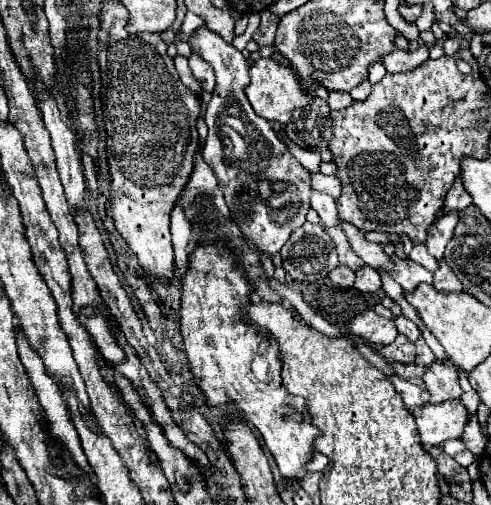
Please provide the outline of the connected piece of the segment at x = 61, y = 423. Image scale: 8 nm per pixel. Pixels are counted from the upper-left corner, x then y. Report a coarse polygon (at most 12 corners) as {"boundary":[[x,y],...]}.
{"boundary":[[17,329],[19,357],[51,423],[77,465],[91,475],[57,383]]}

